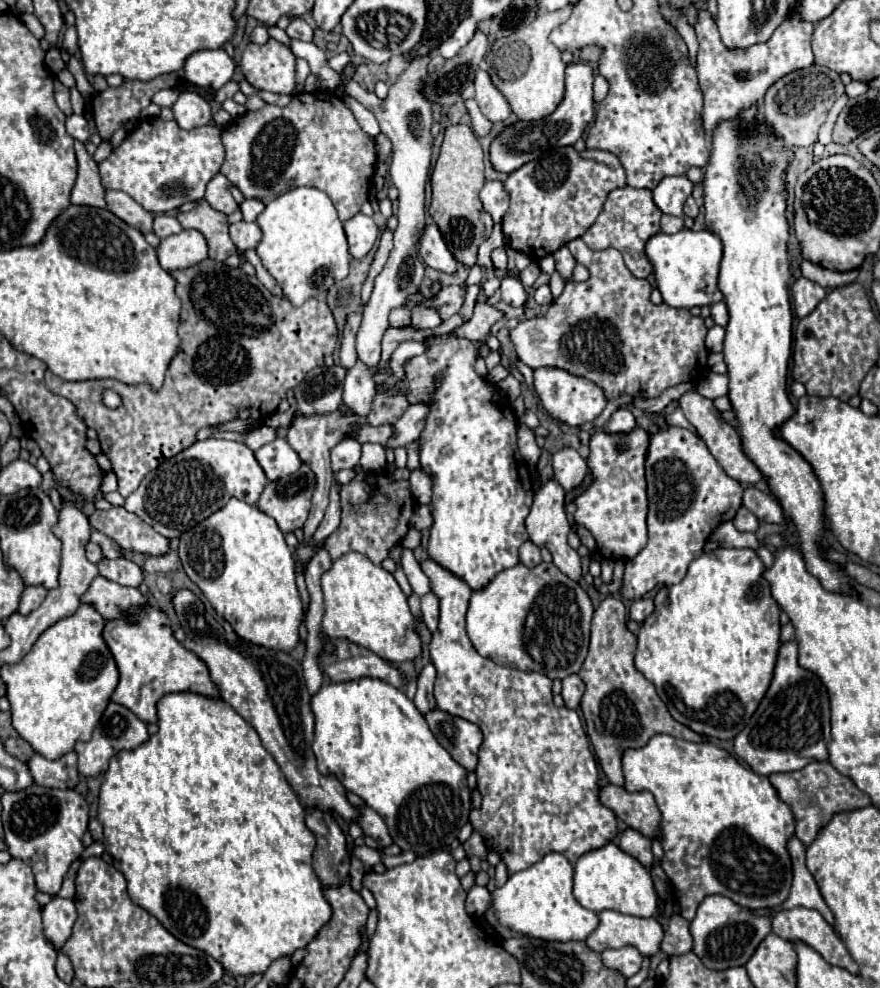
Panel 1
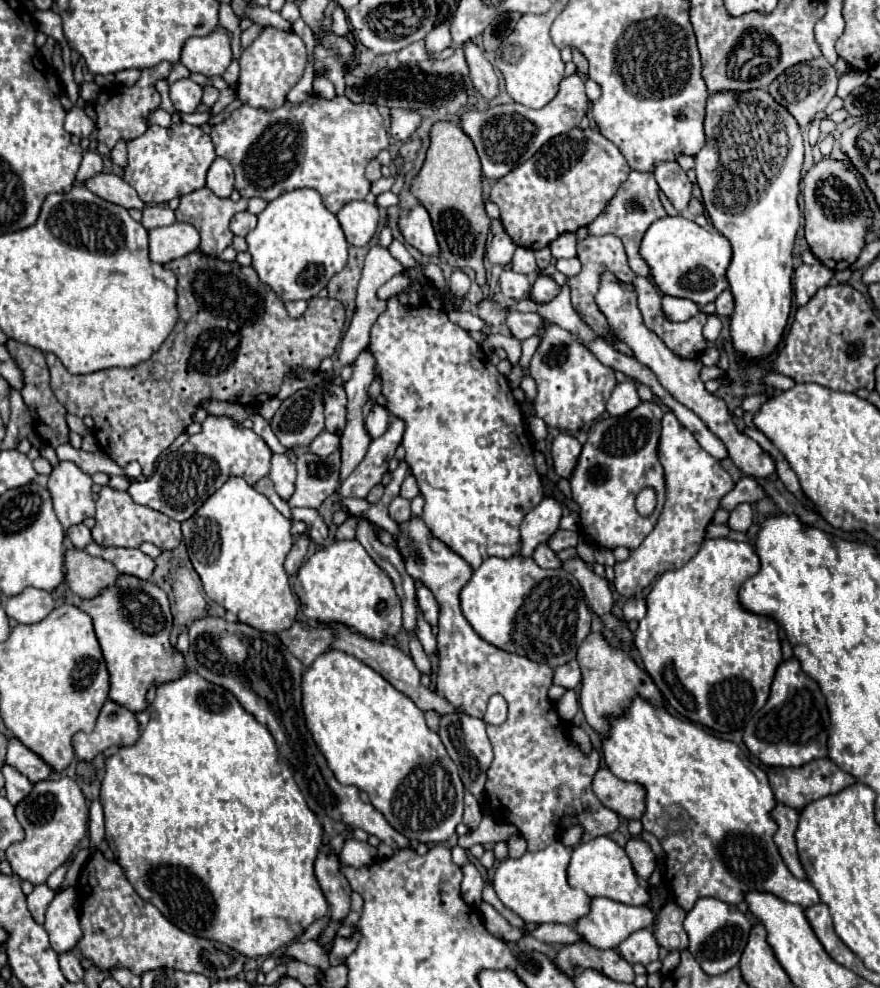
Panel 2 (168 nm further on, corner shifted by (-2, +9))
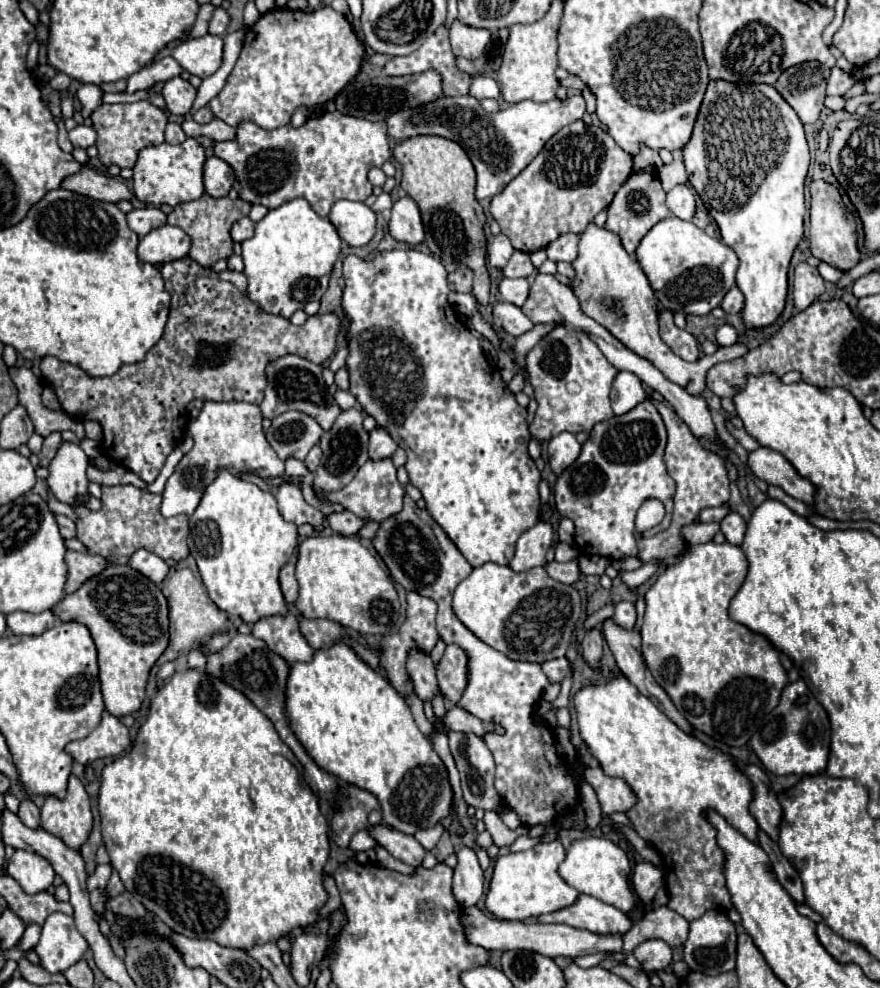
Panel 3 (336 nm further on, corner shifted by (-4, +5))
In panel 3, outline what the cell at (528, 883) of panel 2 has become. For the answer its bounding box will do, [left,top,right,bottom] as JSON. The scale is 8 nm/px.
[485,840,579,920]

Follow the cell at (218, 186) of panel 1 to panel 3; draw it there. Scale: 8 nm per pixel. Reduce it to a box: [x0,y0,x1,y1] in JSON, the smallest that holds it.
[203,154,235,198]

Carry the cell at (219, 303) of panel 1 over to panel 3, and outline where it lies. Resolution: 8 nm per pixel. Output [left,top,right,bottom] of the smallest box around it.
[41,258,339,482]

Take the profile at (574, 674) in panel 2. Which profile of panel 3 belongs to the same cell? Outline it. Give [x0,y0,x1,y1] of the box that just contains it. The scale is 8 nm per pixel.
[541,658,569,682]

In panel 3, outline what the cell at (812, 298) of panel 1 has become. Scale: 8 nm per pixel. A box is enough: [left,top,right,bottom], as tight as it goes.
[793,262,825,310]

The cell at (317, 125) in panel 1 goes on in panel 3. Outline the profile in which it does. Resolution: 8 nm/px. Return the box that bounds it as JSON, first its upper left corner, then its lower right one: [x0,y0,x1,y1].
[213,112,391,218]

